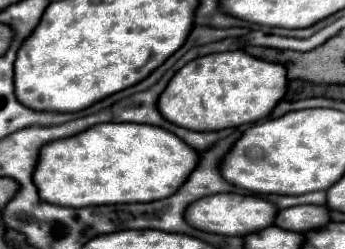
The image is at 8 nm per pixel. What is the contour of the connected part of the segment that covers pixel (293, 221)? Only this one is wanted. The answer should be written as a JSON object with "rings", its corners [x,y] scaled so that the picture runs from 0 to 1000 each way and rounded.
{"rings":[[[849,827],[809,843],[797,867],[797,908],[843,932],[890,932],[919,924],[954,892],[948,827]]]}

